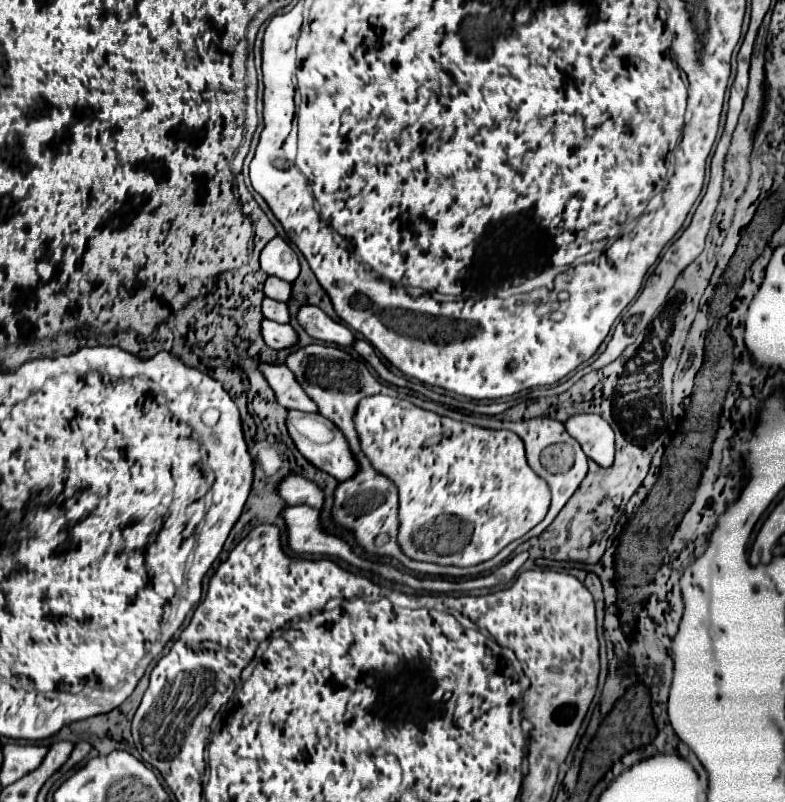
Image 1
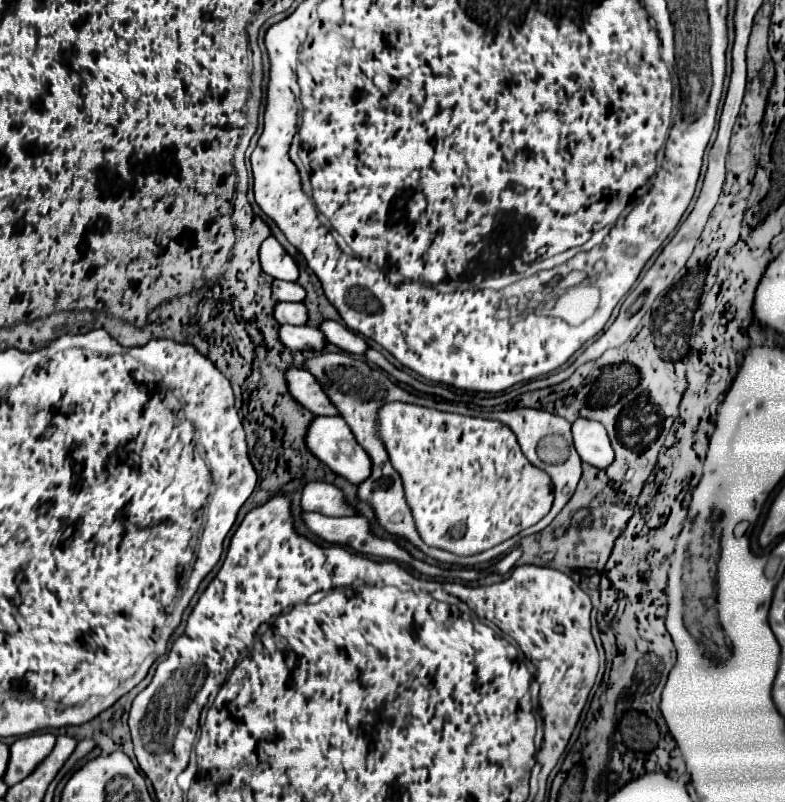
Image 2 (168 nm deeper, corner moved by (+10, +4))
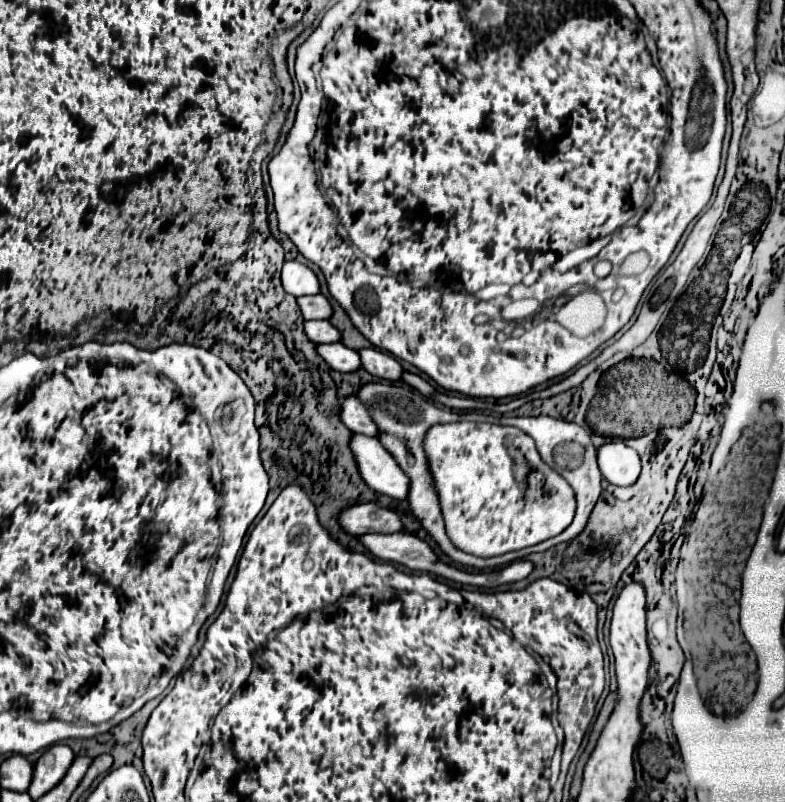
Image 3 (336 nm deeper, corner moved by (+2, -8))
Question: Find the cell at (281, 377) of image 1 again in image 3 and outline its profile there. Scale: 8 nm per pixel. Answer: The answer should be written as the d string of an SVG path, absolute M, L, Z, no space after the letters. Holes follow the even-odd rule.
M349 396L341 402L341 412L339 418L343 420L343 424L355 432L355 434L365 434L365 436L379 436L377 434L377 426L369 414L369 410L365 408L365 404L361 400L357 400L355 396Z

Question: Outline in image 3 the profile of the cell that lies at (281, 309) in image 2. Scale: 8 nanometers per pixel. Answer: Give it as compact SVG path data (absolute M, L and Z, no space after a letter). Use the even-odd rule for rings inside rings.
M327 320L305 322L305 332L315 344L321 344L321 342L331 344L331 342L339 342L341 340L341 332L333 324L329 324Z

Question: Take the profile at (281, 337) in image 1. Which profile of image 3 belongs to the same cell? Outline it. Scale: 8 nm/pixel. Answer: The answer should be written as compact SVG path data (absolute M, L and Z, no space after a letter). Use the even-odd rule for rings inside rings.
M337 342L337 344L319 344L317 346L321 356L325 358L325 362L339 372L355 372L361 368L361 356L357 350L347 348L345 344Z

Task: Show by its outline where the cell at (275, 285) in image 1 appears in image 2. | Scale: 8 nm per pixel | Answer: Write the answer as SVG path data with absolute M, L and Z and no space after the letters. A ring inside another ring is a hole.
M275 280L271 284L271 292L277 300L289 300L289 302L301 302L305 298L305 290L295 284L295 282L283 282L283 280Z

